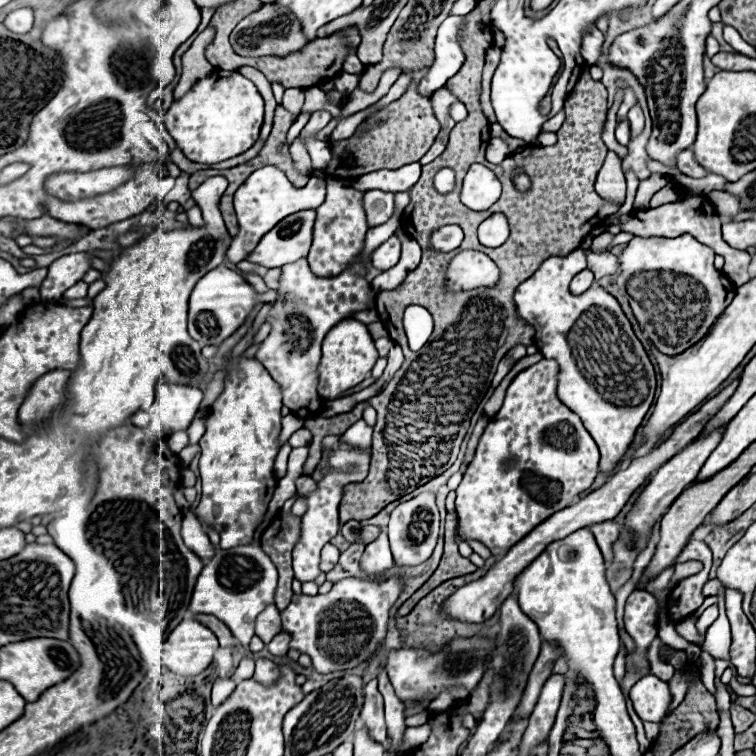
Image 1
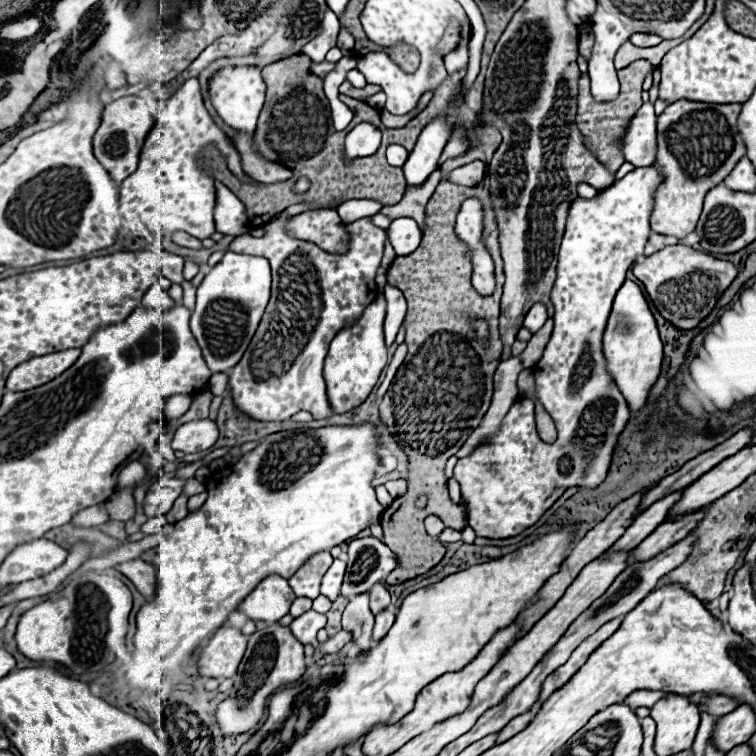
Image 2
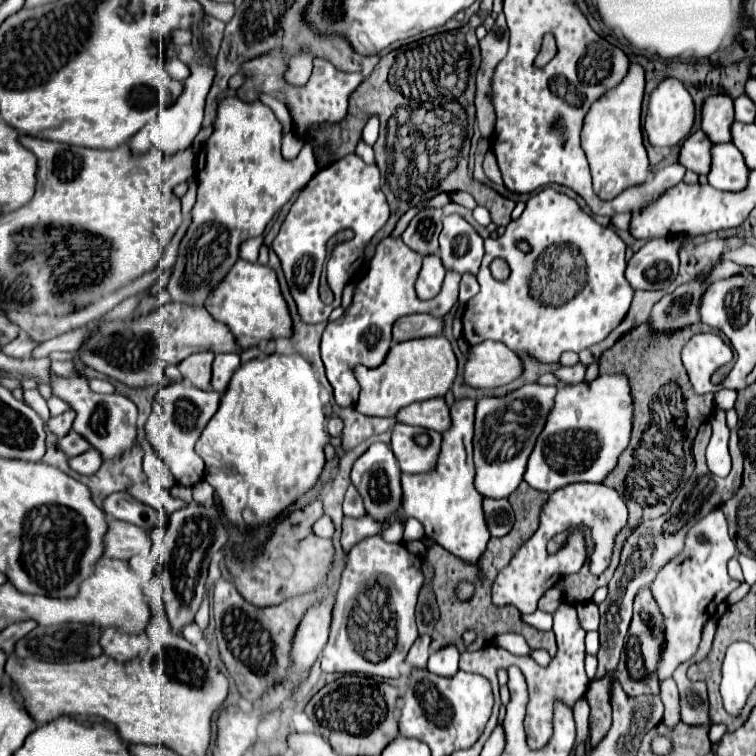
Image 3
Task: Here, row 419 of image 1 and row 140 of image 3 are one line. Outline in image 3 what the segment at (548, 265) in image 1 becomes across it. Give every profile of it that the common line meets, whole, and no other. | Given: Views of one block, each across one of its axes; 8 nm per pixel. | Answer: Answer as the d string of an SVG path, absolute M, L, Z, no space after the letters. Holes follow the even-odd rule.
M636 62L630 64L624 80L600 96L584 118L580 132L582 150L590 164L594 192L602 200L612 200L630 186L644 184L648 178L648 154L642 136L642 100L644 100L644 68Z

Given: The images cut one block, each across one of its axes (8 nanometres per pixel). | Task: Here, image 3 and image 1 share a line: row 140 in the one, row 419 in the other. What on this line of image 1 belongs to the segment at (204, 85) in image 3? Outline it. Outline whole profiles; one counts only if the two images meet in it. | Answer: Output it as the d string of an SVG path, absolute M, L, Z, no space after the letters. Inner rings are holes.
M160 380L156 384L156 400L150 406L148 414L152 418L152 424L172 434L178 430L186 430L190 426L198 412L200 400L202 400L200 388Z

